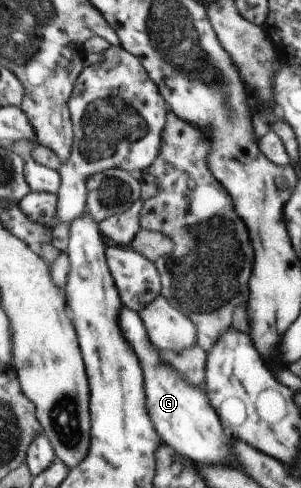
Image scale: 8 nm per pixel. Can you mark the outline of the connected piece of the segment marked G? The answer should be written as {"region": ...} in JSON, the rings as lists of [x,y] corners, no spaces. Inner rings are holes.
{"region":[[[122,306],[118,311],[118,326],[124,332],[128,344],[132,346],[140,368],[144,376],[144,394],[146,394],[146,410],[148,416],[158,430],[160,438],[170,444],[181,456],[188,456],[192,460],[204,462],[204,464],[230,464],[238,466],[236,462],[228,460],[230,458],[230,438],[228,432],[220,426],[218,414],[208,402],[207,392],[204,385],[193,385],[182,374],[162,362],[161,355],[156,352],[153,343],[149,340],[148,332],[144,327],[143,321],[134,310]]]}

